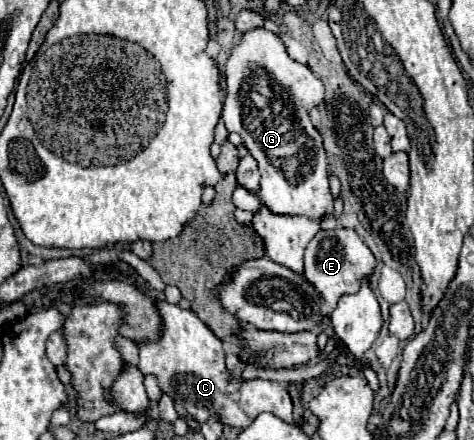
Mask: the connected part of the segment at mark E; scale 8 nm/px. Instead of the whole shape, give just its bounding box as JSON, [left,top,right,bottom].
[304,229,376,309]

